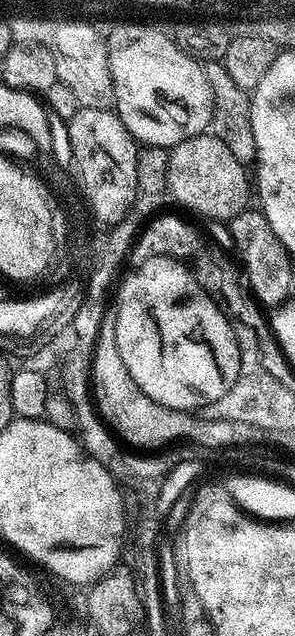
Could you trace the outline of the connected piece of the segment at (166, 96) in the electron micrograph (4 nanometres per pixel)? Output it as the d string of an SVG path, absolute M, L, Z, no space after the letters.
M120 23L112 32L107 32L106 42L108 45L108 60L110 61L110 77L114 81L114 110L137 144L171 149L176 143L186 141L186 137L203 135L209 130L212 121L212 94L210 93L210 85L206 81L206 73L203 66L188 51L181 48L171 34L163 35L158 28L147 27L144 23Z

